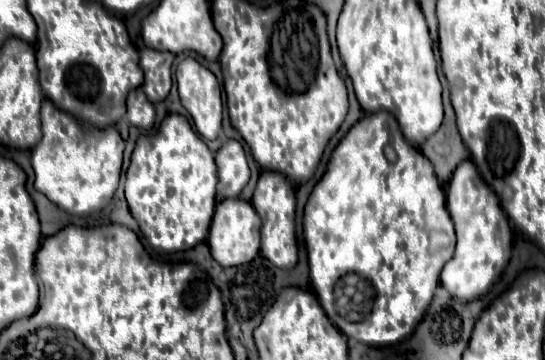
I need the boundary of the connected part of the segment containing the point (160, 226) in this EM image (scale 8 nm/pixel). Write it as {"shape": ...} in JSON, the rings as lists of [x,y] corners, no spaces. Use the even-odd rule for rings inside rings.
{"shape":[[[170,113],[158,131],[138,137],[126,175],[126,201],[146,241],[160,251],[184,251],[204,241],[216,205],[218,167],[184,115]]]}

